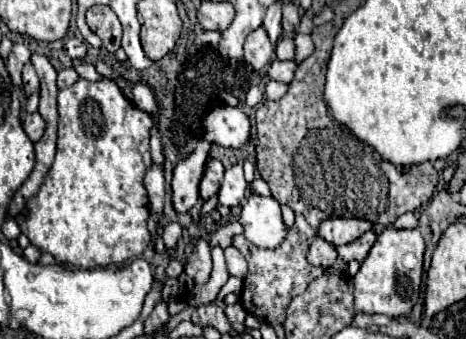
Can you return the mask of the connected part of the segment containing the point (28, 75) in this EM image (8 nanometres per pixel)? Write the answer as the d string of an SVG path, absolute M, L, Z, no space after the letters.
M26 63L24 69L22 69L22 81L24 81L24 95L32 95L34 91L38 91L38 75L34 71L34 65L32 63Z

